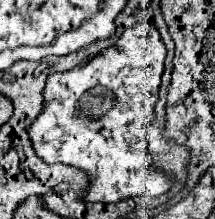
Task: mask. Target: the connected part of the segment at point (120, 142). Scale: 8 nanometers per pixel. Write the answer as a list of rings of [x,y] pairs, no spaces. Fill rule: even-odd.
[[[139,22],[127,28],[121,38],[93,56],[91,60],[81,63],[67,72],[55,72],[47,78],[43,90],[43,112],[27,130],[35,148],[35,154],[47,164],[67,164],[79,168],[87,174],[89,186],[83,190],[81,200],[89,202],[119,202],[129,196],[161,196],[171,190],[175,184],[175,174],[165,172],[159,166],[151,166],[147,158],[147,140],[143,138],[145,130],[155,118],[157,92],[163,74],[165,46],[159,38],[159,30],[153,22]]]

